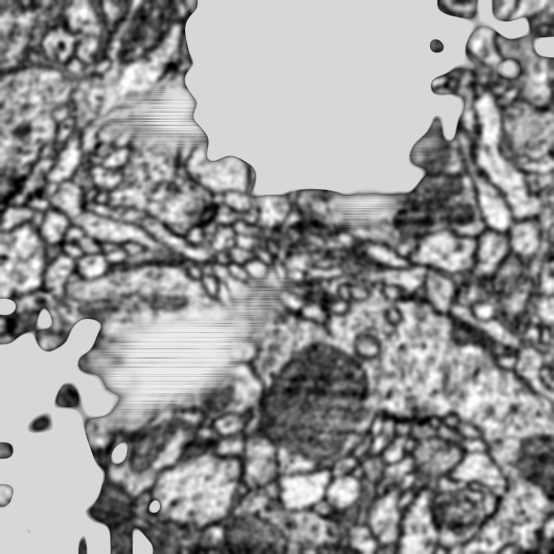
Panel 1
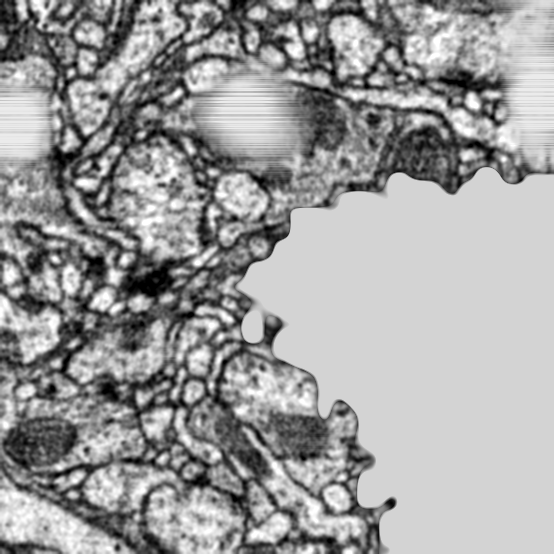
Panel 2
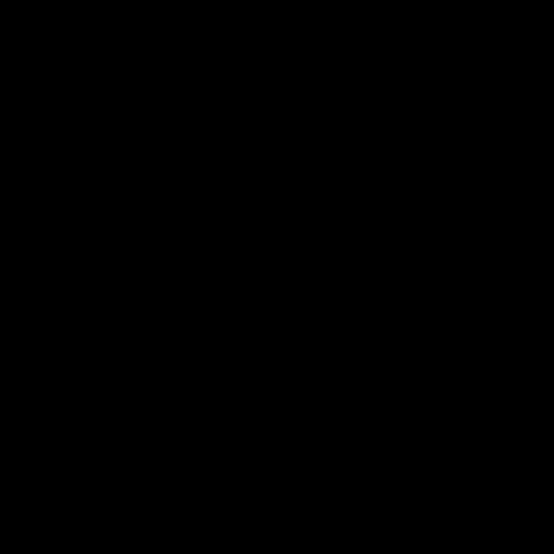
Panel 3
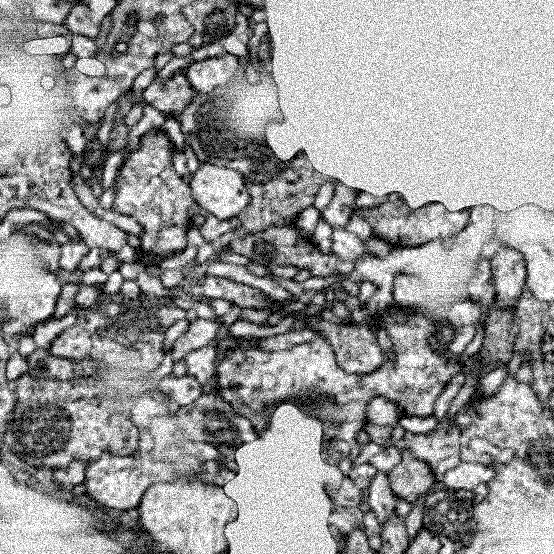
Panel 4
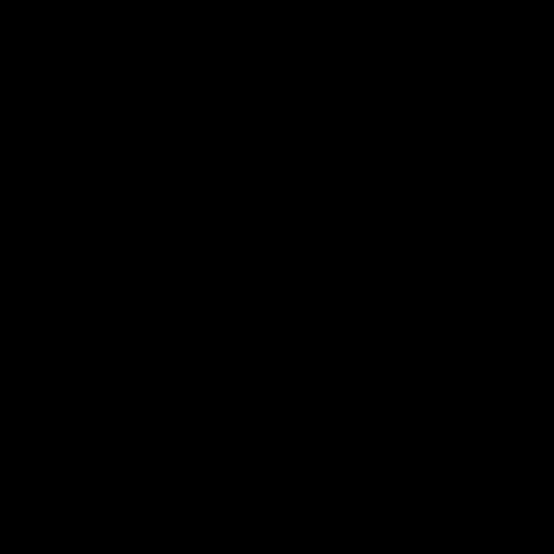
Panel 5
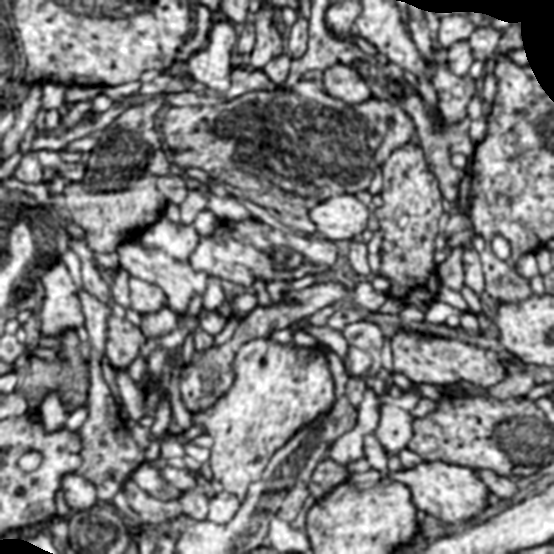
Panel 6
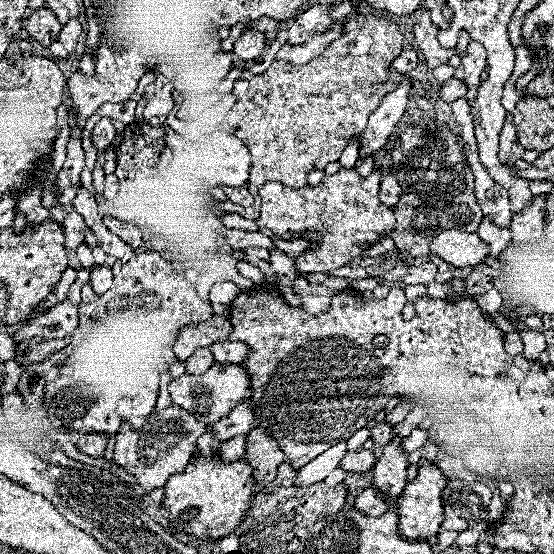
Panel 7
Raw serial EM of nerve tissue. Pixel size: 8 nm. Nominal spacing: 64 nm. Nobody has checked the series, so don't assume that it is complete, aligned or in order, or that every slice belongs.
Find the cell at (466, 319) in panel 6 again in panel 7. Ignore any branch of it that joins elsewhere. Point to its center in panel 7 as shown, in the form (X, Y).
(101, 277)

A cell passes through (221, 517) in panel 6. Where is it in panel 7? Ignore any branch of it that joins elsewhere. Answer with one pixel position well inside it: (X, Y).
(357, 460)

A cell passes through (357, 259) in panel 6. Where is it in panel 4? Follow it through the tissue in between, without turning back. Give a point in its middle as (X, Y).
(214, 228)

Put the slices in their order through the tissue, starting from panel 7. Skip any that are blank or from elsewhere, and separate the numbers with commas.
7, 1, 4, 2, 6

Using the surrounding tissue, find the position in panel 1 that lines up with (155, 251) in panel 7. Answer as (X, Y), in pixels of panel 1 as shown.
(151, 255)

